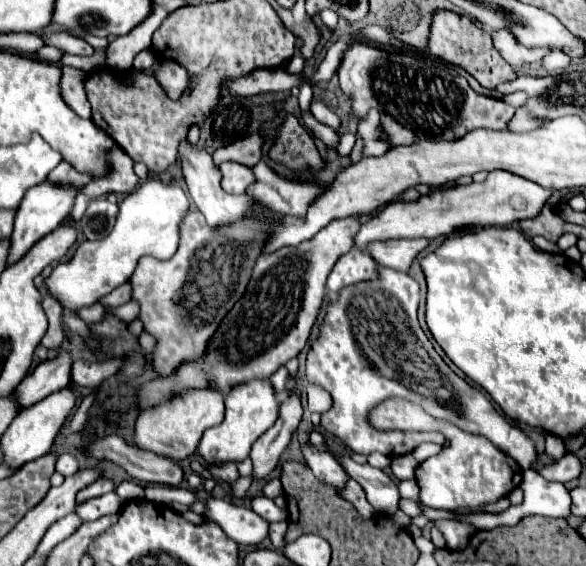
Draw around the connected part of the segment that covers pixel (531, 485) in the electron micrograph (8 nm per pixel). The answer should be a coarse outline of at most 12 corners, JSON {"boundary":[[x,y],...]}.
{"boundary":[[526,470],[524,502],[500,514],[468,514],[480,530],[516,524],[522,516],[566,518],[570,494],[564,484]]}

